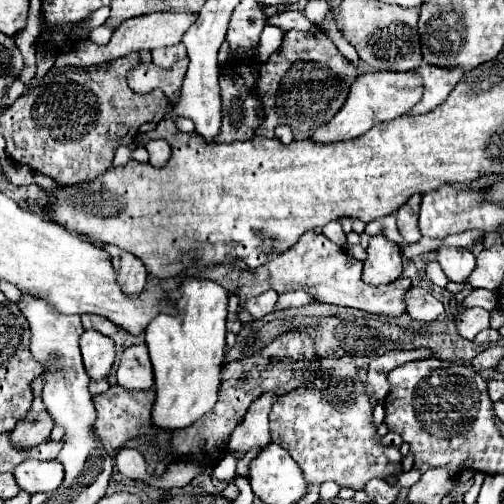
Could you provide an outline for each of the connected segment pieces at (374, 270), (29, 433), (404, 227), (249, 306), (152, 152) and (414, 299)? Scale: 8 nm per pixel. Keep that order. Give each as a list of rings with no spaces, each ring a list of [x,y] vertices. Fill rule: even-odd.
[[[373,235],[367,247],[363,279],[369,285],[387,285],[401,277],[401,249],[385,235]]]
[[[37,377],[33,381],[33,395],[35,395],[33,407],[29,409],[27,417],[23,421],[19,421],[17,427],[11,431],[11,443],[17,449],[29,449],[29,447],[35,447],[35,445],[47,441],[47,437],[51,435],[51,429],[55,427],[49,413],[45,411],[43,399],[41,399],[43,385],[45,385],[43,377]]]
[[[411,195],[409,201],[397,211],[397,229],[403,235],[403,239],[409,243],[421,239],[421,233],[417,227],[419,205],[421,205],[421,195]]]
[[[269,289],[265,291],[263,295],[257,295],[257,297],[251,297],[243,303],[243,307],[253,315],[253,317],[263,317],[267,313],[271,313],[275,309],[275,303],[277,303],[277,291]]]
[[[163,139],[149,141],[145,149],[149,151],[149,163],[151,163],[153,167],[163,167],[163,165],[169,161],[169,157],[171,157],[171,147],[169,147],[169,143],[163,141]]]
[[[411,287],[405,293],[405,313],[415,321],[435,321],[443,313],[443,303],[423,287]]]

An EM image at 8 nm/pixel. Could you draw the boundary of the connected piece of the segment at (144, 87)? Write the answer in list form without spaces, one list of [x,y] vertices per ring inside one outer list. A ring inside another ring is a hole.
[[[139,51],[139,67],[129,71],[129,87],[143,95],[153,89],[161,89],[171,101],[179,99],[179,89],[187,71],[187,59],[177,61],[171,69],[159,69],[157,65],[147,65],[147,51]]]

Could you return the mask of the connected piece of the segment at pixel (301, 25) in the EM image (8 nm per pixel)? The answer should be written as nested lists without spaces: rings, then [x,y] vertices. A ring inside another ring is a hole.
[[[281,11],[273,17],[267,19],[267,25],[273,25],[277,29],[281,29],[281,33],[285,35],[287,31],[291,29],[301,29],[301,31],[307,31],[313,27],[313,23],[301,13],[301,11]]]

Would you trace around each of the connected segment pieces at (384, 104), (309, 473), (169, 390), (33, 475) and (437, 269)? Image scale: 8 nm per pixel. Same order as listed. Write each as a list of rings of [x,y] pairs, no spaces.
[[[399,71],[363,73],[353,81],[343,109],[331,119],[331,123],[327,123],[319,131],[315,131],[311,139],[317,139],[319,143],[335,143],[335,141],[345,141],[345,139],[355,139],[355,137],[367,133],[373,125],[391,121],[391,119],[407,113],[409,107],[417,105],[419,101],[421,101],[421,79],[417,79],[417,75],[413,75],[413,71],[407,71],[407,73],[399,73]]]
[[[341,357],[331,375],[323,375],[309,387],[281,395],[271,409],[271,441],[281,445],[301,467],[307,485],[335,481],[353,491],[365,489],[371,479],[389,479],[403,473],[399,447],[383,445],[373,423],[373,405],[359,377],[353,357]]]
[[[187,277],[171,293],[169,301],[179,313],[175,317],[155,317],[145,331],[157,393],[153,403],[153,427],[163,431],[189,427],[217,403],[221,367],[225,363],[225,319],[229,297],[225,289],[213,281]]]
[[[25,459],[13,469],[13,477],[21,491],[27,493],[43,493],[55,491],[63,481],[63,467],[59,459],[39,461],[39,459]]]
[[[431,261],[425,271],[427,271],[427,277],[429,277],[435,285],[439,285],[439,287],[445,287],[445,285],[449,283],[447,275],[443,273],[443,269],[441,269],[441,265],[439,265],[437,261]]]

